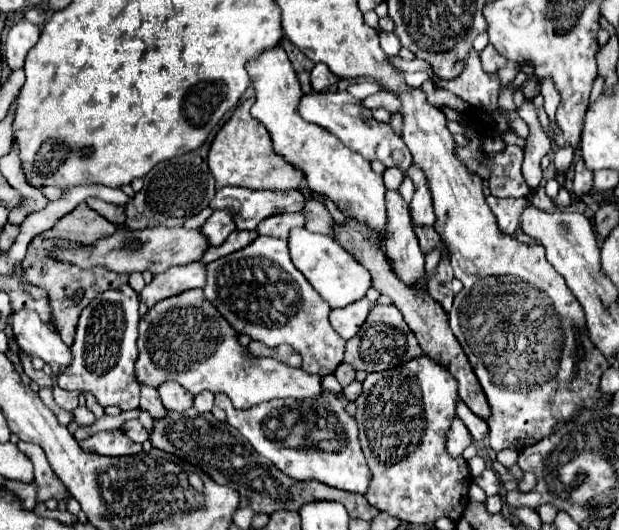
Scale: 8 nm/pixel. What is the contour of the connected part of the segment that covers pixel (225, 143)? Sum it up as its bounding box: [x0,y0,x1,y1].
[208,99,302,191]

